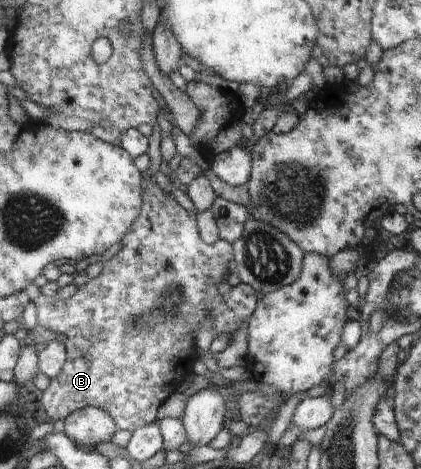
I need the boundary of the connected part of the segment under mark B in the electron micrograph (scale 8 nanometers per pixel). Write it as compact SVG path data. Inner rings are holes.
M145 170L141 196L140 218L132 231L121 240L121 250L103 264L99 276L89 279L65 300L43 294L32 300L37 309L37 322L67 338L64 343L67 358L61 372L36 399L53 423L64 421L72 412L85 407L101 408L111 415L117 429L129 432L155 422L161 404L174 398L177 386L193 374L193 365L198 360L195 338L200 322L210 316L214 339L224 335L231 342L233 334L252 318L259 306L256 289L241 282L227 284L225 302L227 262L233 258L234 248L221 239L209 245L200 236L196 214L183 209L172 194L163 192L150 170Z

